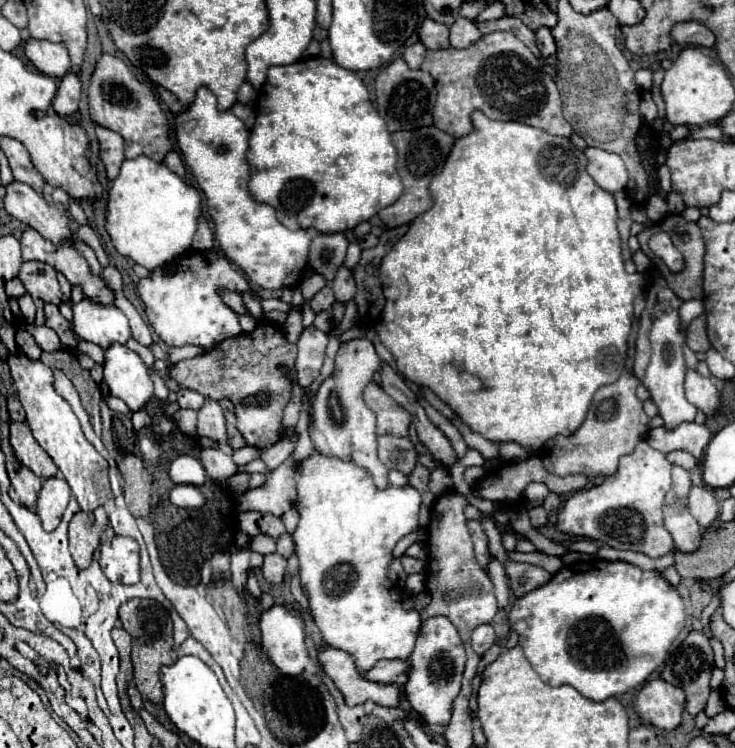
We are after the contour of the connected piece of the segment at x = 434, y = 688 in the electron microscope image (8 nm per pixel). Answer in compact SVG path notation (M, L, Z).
M443 615L429 617L423 621L415 649L409 657L409 679L405 685L407 699L411 707L421 715L421 719L429 725L447 727L453 713L453 701L461 691L461 679L465 669L465 649L459 637L457 627Z

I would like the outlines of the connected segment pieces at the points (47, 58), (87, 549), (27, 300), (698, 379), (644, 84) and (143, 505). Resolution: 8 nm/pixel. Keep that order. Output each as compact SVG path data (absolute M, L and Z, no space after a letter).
M29 39L25 43L27 59L45 75L49 77L63 77L69 69L69 53L63 45Z
M75 513L69 521L69 551L79 569L91 565L93 553L101 543L101 531L91 525L87 513Z
M23 295L23 297L17 299L17 303L19 303L19 309L21 309L25 321L33 323L33 319L35 319L35 303L33 303L33 299L29 295Z
M687 369L685 373L685 395L705 415L713 415L719 407L719 393L711 379L703 377L693 369Z
M639 69L635 73L635 81L643 91L651 91L651 87L653 87L653 77L651 77L649 69Z
M101 403L101 419L103 419L103 445L107 447L109 455L115 459L123 479L125 479L125 501L133 517L147 517L151 507L151 475L145 471L143 461L131 453L119 453L117 445L113 443L111 425L113 425L115 413Z

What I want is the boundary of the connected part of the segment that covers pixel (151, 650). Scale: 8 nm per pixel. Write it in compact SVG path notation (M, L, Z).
M133 599L127 601L119 609L119 619L123 629L133 637L133 669L135 669L135 685L143 699L151 703L163 701L163 685L161 685L161 667L173 665L173 623L163 605L149 599Z

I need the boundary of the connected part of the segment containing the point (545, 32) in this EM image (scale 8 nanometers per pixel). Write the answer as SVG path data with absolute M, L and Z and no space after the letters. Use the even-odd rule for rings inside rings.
M549 27L537 29L537 47L539 47L543 57L549 57L549 55L555 53L555 41L553 41L553 35L551 35Z

